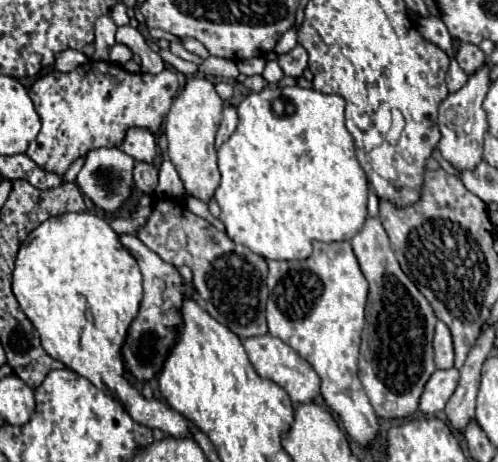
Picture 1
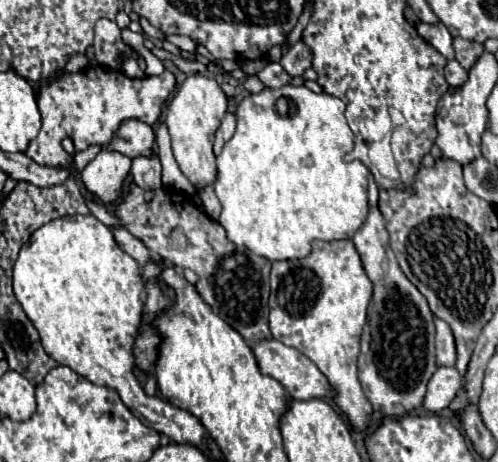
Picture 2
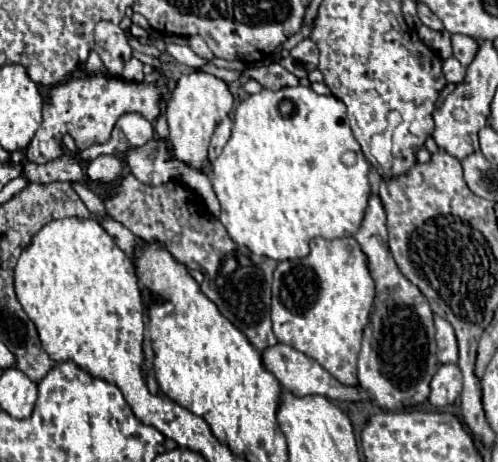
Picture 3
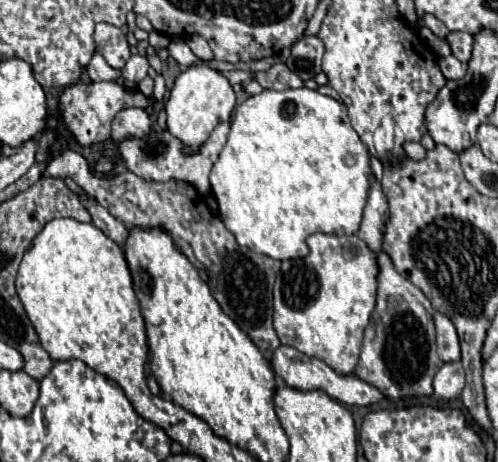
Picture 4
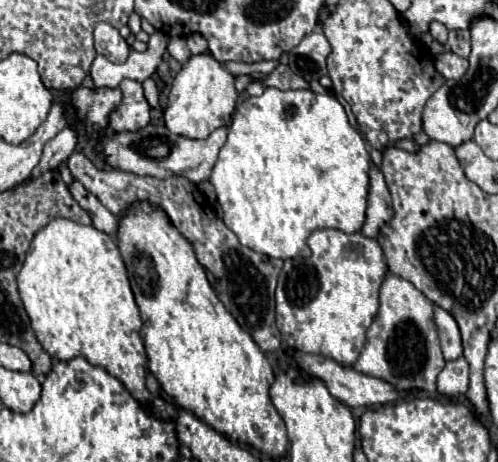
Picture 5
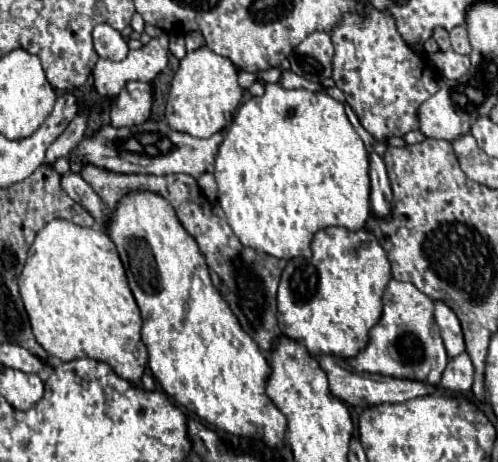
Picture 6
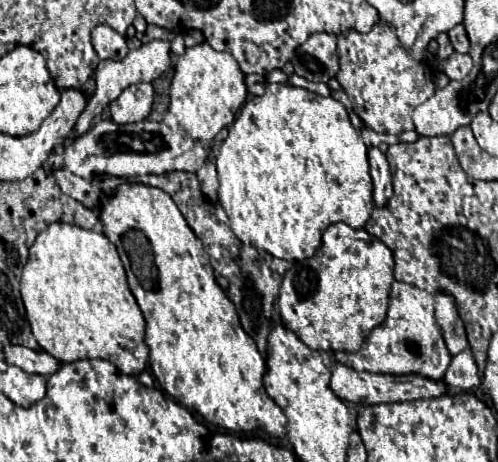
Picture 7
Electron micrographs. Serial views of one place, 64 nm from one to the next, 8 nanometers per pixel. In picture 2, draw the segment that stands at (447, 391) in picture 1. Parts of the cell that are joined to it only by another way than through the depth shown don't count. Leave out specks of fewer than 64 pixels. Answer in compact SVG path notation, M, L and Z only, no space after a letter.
M438 368L428 382L428 390L424 396L424 410L428 412L440 412L444 410L452 398L458 394L462 388L462 376L456 372L456 368Z

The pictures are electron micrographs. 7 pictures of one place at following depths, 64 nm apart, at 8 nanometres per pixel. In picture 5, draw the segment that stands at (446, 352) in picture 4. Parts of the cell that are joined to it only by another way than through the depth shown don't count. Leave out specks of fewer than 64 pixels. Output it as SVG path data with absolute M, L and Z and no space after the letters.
M442 308L434 310L434 322L438 326L438 338L440 348L444 354L444 360L456 360L462 356L462 340L456 320Z

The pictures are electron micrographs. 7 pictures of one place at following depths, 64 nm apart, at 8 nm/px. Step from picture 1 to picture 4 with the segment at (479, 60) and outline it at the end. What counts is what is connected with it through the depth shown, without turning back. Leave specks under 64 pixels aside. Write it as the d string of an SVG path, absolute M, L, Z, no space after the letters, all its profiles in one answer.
M450 32L446 40L450 42L452 54L460 62L468 62L470 60L470 56L472 56L472 42L474 42L474 36L472 34L466 34L466 32Z

